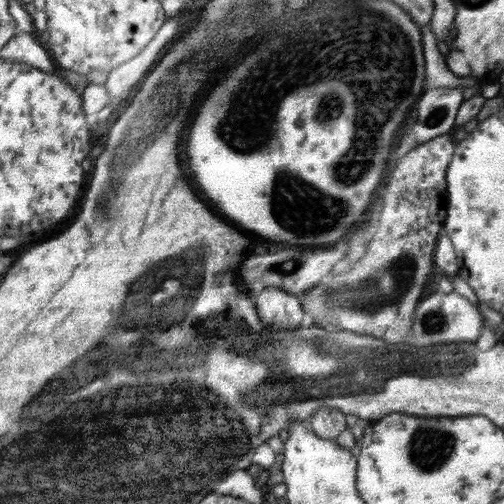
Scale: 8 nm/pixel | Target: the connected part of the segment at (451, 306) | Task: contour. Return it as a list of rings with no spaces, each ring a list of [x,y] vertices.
[[[456,292],[434,293],[422,300],[416,307],[412,318],[411,343],[426,347],[442,342],[476,342],[483,324],[484,317],[479,312],[478,305],[470,303],[464,296]]]

